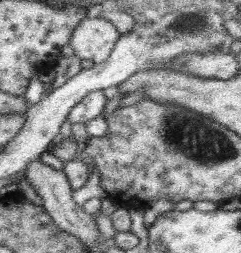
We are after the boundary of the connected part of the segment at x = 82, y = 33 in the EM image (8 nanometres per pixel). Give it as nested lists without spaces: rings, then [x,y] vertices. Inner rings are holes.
[[[85,17],[73,30],[69,44],[81,60],[102,63],[107,60],[119,38],[121,33],[111,21],[101,17]]]

